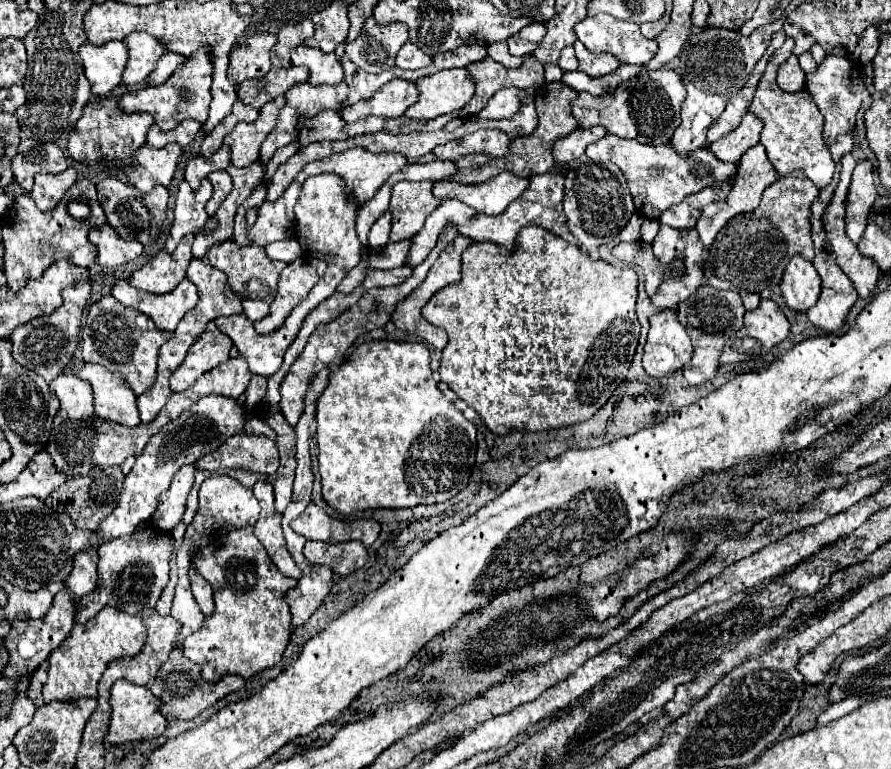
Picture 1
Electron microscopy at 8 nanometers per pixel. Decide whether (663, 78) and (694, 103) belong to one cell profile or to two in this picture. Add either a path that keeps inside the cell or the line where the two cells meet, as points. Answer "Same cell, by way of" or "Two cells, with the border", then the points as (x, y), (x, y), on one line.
Two cells, with the border (671, 142), (675, 131), (681, 124), (680, 110), (686, 97), (685, 84), (679, 72)

